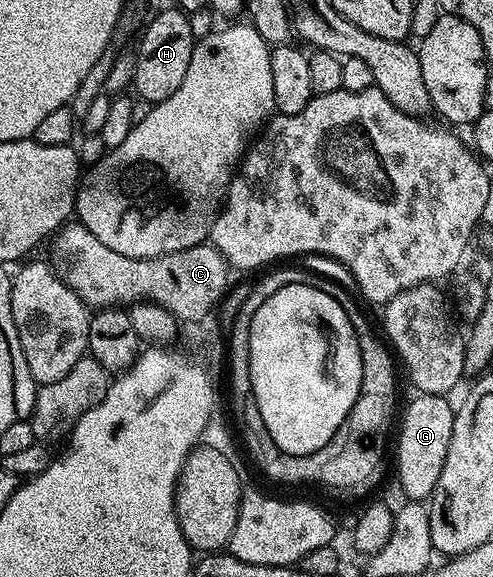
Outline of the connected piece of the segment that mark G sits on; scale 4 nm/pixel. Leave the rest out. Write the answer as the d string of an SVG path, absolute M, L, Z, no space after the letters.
M419 393L408 403L404 413L402 410L401 420L397 425L399 446L395 449L395 465L399 468L399 485L403 488L404 498L413 501L430 498L437 487L437 479L441 479L441 467L445 467L445 455L449 451L449 439L453 435L453 423L455 422L455 409L447 400L446 396L438 393Z

